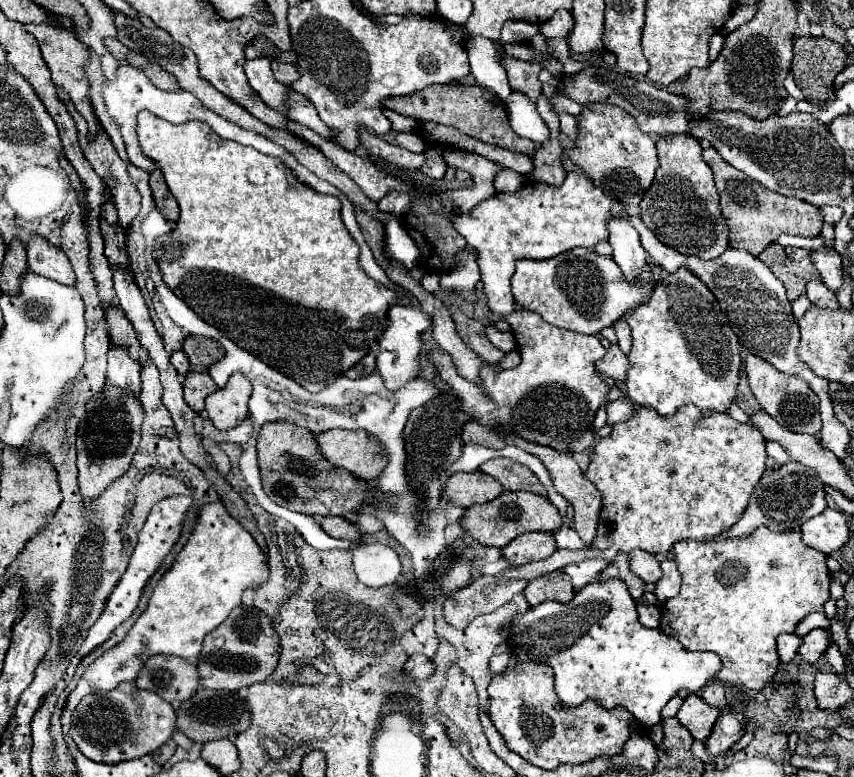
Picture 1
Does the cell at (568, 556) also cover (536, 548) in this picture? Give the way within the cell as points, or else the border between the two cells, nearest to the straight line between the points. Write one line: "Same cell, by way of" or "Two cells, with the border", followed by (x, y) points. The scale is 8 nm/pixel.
Two cells, with the border (515, 566), (525, 565), (526, 563), (531, 563), (534, 561), (542, 561), (542, 559), (548, 559), (550, 555), (553, 555), (557, 551), (557, 549)

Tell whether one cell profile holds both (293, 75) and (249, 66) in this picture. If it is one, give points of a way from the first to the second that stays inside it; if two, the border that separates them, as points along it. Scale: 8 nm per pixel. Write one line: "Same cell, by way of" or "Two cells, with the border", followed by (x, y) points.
Two cells, with the border (271, 61), (271, 68), (274, 77), (276, 78), (276, 81), (279, 81), (282, 85), (287, 85), (289, 88)

